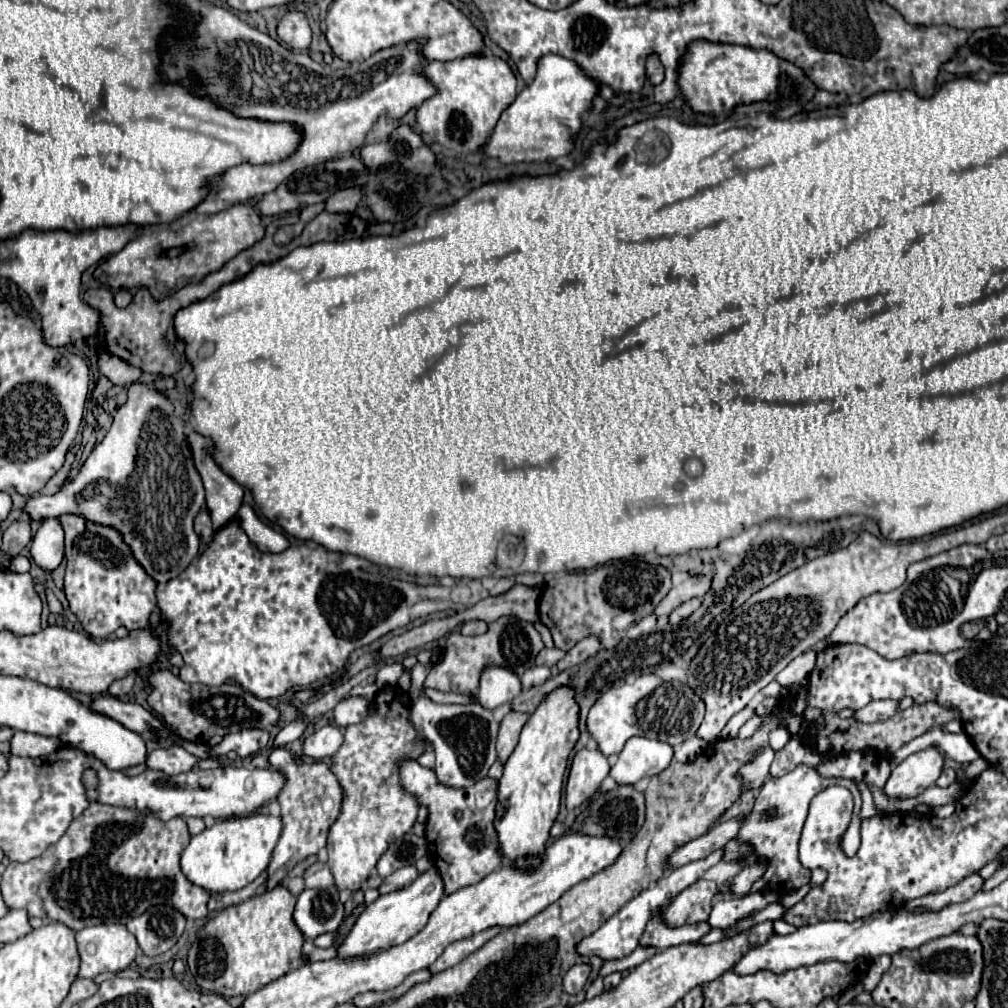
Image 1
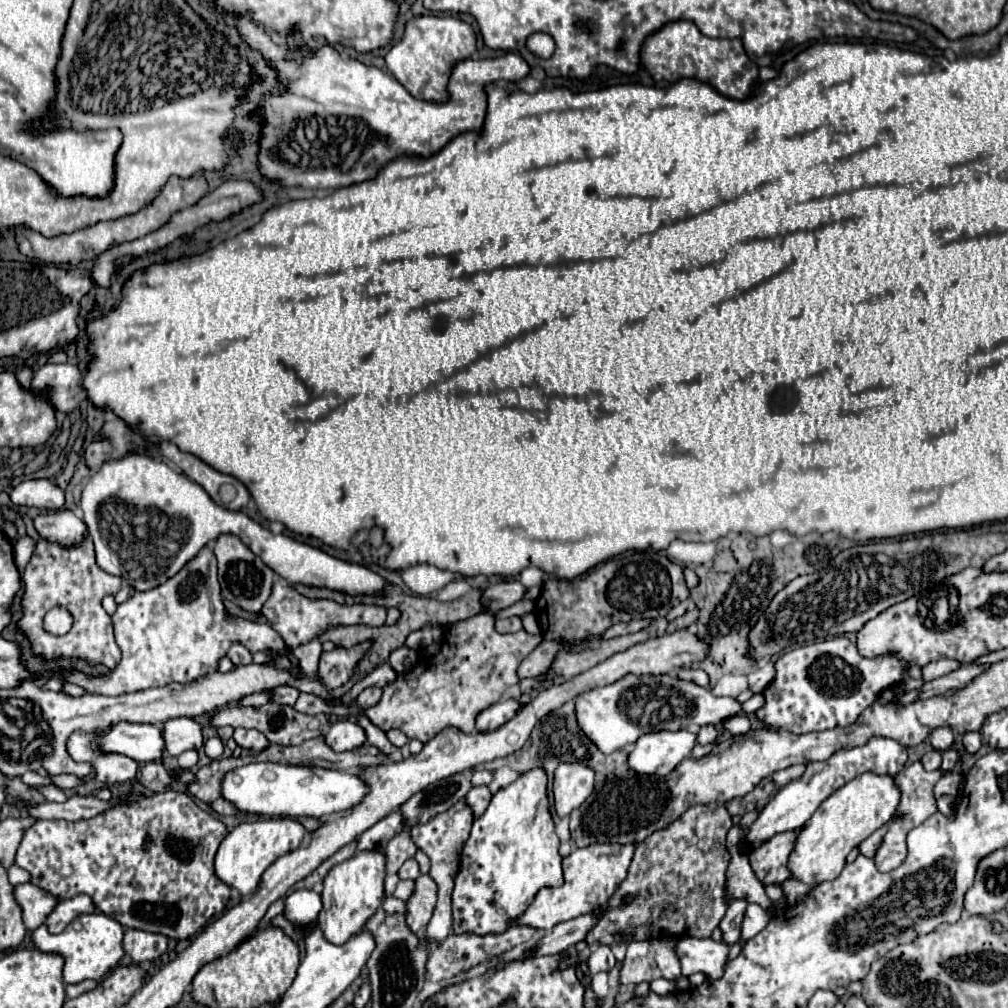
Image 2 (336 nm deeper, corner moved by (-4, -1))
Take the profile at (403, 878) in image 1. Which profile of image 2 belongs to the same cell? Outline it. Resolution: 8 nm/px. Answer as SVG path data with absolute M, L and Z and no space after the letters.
M415 858L407 860L407 862L401 866L401 870L399 870L399 878L401 878L401 880L407 880L407 878L415 880L419 874L421 874L421 872L419 872L419 866L417 866L417 860L415 860Z

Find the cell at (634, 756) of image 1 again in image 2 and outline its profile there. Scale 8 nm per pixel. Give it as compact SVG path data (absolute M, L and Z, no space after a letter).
M689 730L645 734L635 742L627 764L637 774L669 774L695 746L695 734Z

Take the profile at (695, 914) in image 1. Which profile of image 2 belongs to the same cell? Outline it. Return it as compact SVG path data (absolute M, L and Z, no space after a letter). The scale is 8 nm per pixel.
M671 934L647 940L633 940L623 962L621 984L639 984L645 980L651 982L655 978L679 978L681 964L675 950L677 938Z

